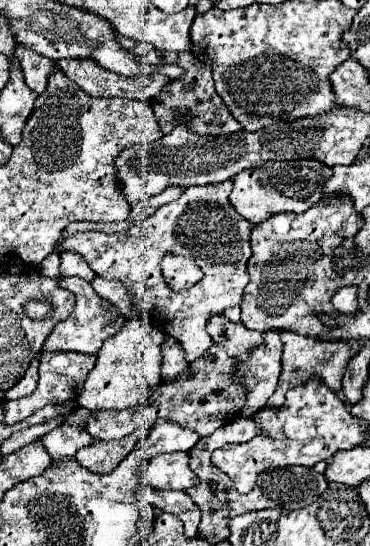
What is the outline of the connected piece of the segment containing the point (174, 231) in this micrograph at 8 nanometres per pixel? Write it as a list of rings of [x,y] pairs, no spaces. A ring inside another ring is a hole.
[[[231,180],[209,184],[205,188],[187,188],[177,200],[161,206],[153,216],[135,224],[127,232],[77,232],[75,236],[63,240],[61,252],[79,252],[97,276],[123,282],[133,306],[141,310],[139,316],[155,324],[163,334],[173,336],[185,350],[187,362],[193,362],[213,344],[211,336],[205,332],[209,316],[223,314],[225,308],[239,304],[243,288],[249,282],[247,260],[251,256],[249,236],[253,226],[243,216],[237,216],[231,206],[231,188]],[[167,252],[191,258],[203,270],[201,282],[175,294],[167,286],[160,268],[161,258]]]

